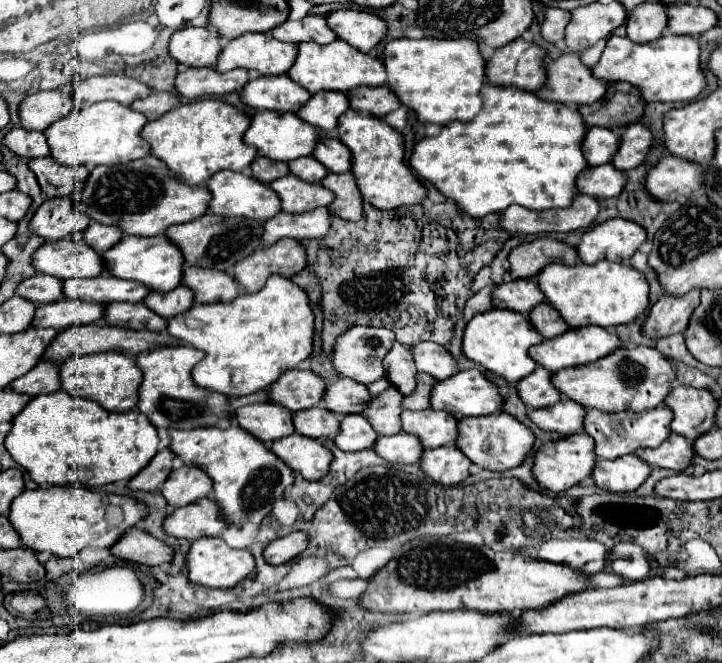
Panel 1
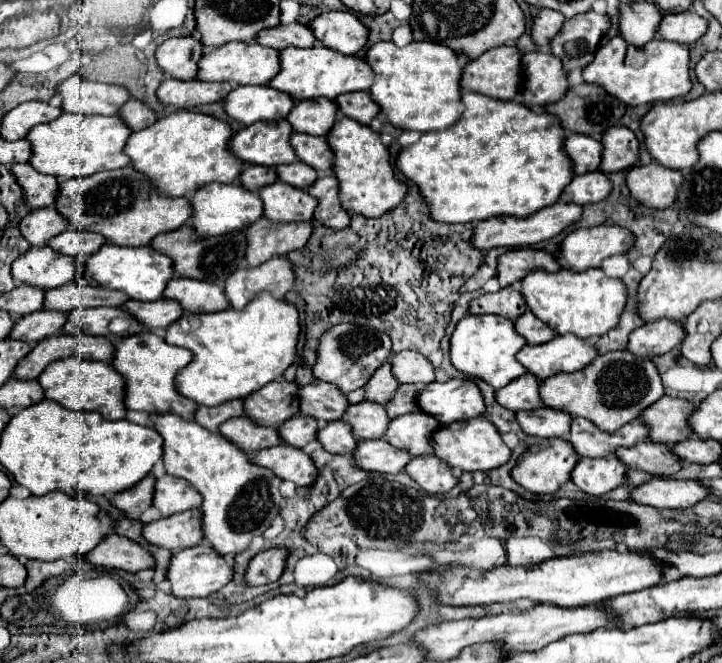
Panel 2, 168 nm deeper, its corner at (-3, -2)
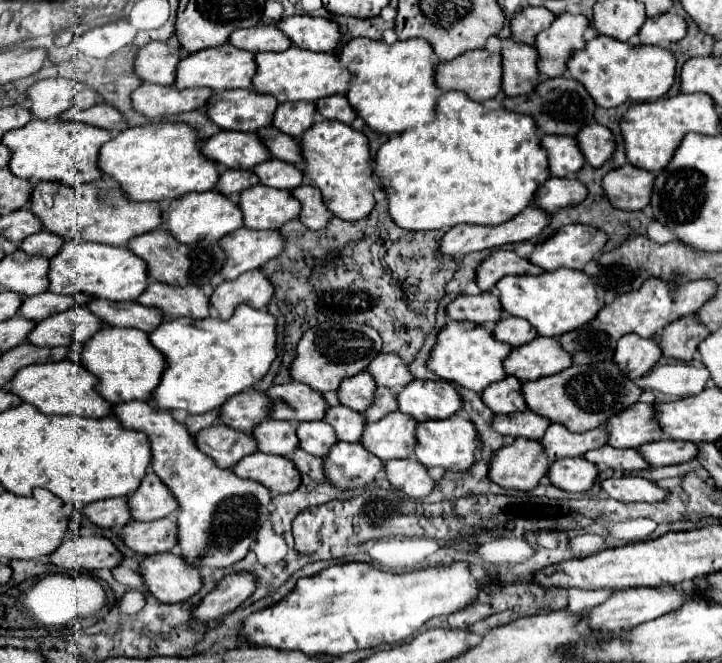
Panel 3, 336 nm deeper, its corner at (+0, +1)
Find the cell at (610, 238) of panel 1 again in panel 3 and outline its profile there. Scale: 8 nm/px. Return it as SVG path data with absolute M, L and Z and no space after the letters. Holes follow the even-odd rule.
M567 224L543 244L537 242L527 260L545 272L553 272L557 268L583 270L583 266L605 246L605 242L607 234L595 230L593 226Z

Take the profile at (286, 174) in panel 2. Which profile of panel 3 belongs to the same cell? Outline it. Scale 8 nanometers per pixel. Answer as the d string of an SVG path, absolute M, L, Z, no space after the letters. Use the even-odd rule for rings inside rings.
M275 158L265 160L257 166L253 166L251 170L253 170L253 174L259 176L261 184L271 186L271 188L291 192L303 184L303 174L297 166L287 166L285 162L275 162Z

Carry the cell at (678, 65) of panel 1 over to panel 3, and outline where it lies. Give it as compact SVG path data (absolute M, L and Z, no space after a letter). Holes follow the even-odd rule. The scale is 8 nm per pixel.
M595 36L593 40L589 40L585 44L583 50L573 52L573 56L567 60L567 70L569 70L571 78L575 78L577 82L581 82L585 86L585 90L591 94L591 98L597 102L597 106L615 108L627 100L643 102L643 100L651 100L651 98L661 98L675 80L675 56L661 46L639 44L639 46L629 48L627 42L619 42L619 40L607 38L607 36Z

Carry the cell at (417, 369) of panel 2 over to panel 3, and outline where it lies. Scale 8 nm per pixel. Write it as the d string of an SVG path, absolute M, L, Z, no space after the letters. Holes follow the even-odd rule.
M377 354L367 366L367 372L377 386L385 386L391 390L401 390L413 380L411 374L407 374L407 364L403 364L397 354Z

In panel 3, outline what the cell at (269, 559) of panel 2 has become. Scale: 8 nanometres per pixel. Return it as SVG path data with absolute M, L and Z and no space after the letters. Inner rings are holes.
M247 572L229 574L201 600L199 606L191 610L191 618L209 624L213 620L221 620L223 616L237 610L255 590L255 578Z

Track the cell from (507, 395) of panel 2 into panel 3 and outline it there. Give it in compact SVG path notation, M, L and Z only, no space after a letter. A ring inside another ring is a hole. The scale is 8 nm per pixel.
M511 376L487 386L481 394L481 400L487 408L491 408L493 414L513 414L527 408L523 406L521 382Z

